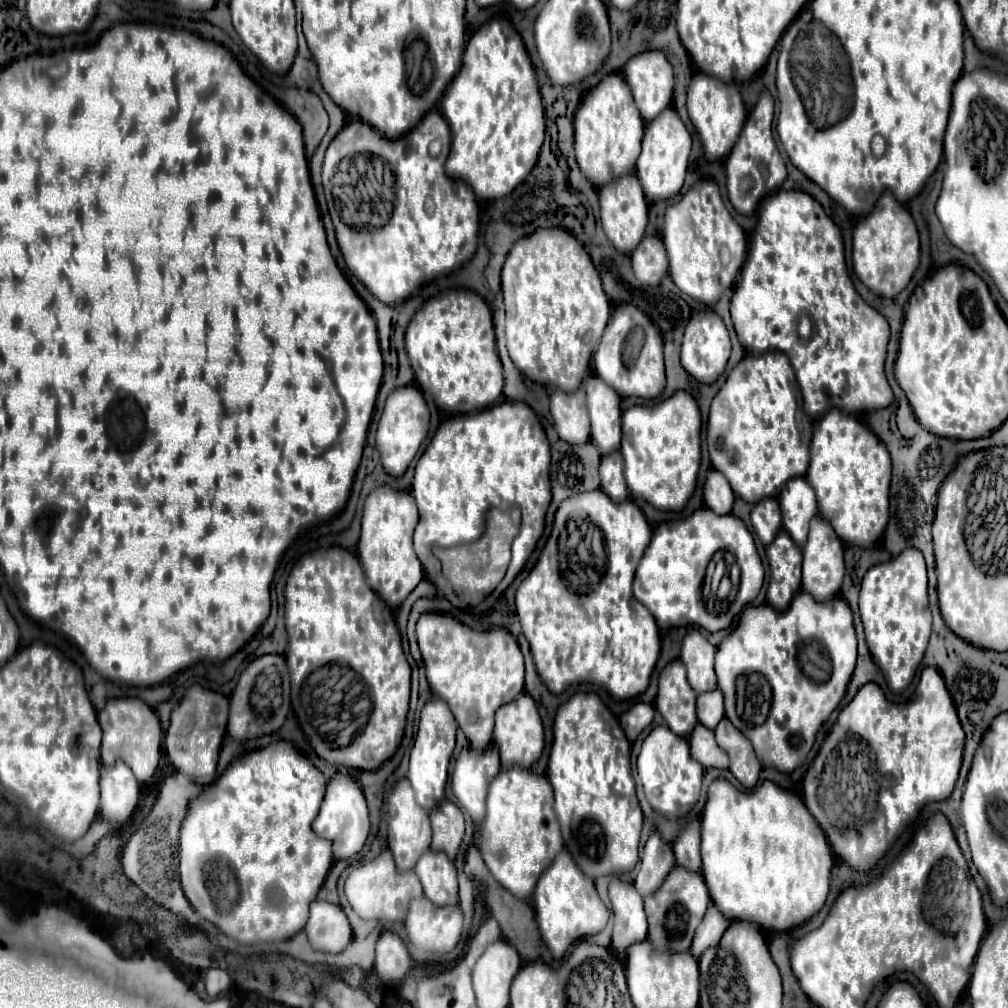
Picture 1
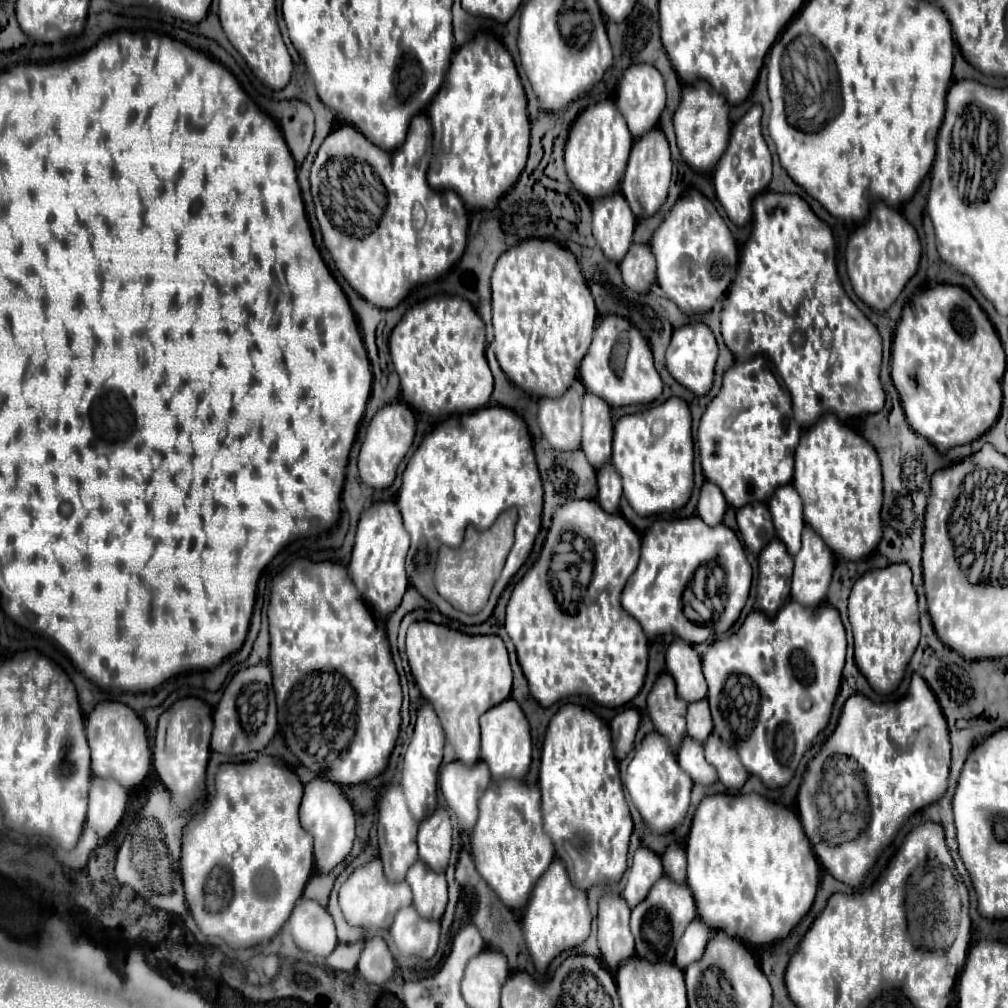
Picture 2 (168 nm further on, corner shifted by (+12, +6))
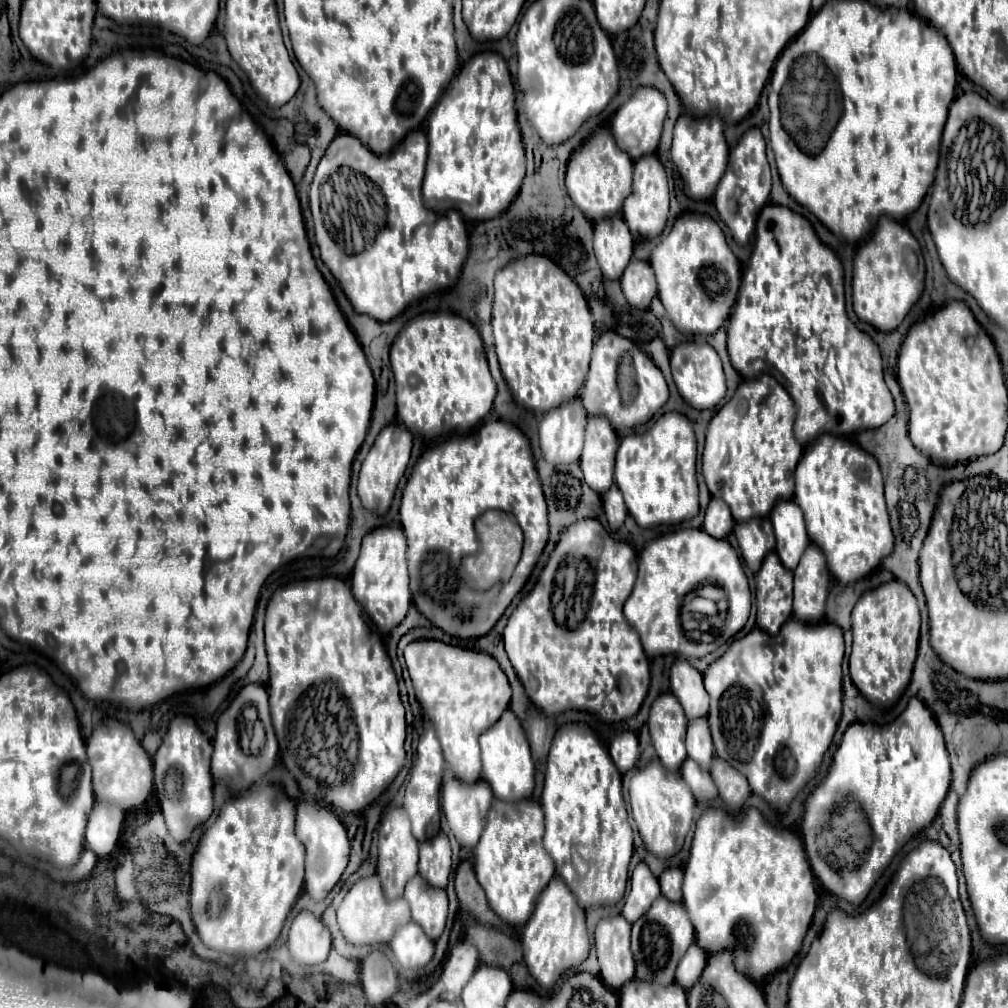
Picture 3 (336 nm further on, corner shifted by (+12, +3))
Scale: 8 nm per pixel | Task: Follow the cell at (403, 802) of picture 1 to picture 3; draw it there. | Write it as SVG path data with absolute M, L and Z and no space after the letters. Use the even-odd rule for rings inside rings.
M387 807L377 831L377 847L379 847L379 861L377 861L377 875L381 879L383 891L387 899L397 899L403 895L405 883L417 875L417 841L411 833L411 823L407 811L403 807Z

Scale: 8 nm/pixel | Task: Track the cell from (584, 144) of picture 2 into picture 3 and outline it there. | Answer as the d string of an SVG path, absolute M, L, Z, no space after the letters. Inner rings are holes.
M607 127L597 129L577 151L573 151L567 173L565 173L565 187L573 203L587 215L587 219L595 221L601 217L621 215L621 207L625 197L631 193L631 173L633 161L615 145L615 137Z

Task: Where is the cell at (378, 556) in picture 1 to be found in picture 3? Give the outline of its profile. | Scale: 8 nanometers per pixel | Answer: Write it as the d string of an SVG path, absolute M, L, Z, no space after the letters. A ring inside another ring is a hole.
M377 527L363 537L361 553L351 575L351 589L369 619L377 625L381 635L389 635L395 625L403 621L411 607L411 589L407 575L407 541L401 527Z

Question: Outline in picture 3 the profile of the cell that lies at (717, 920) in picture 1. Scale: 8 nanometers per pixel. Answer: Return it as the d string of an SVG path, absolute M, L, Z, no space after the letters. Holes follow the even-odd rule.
M693 941L691 949L687 949L687 953L681 957L681 961L677 965L675 981L683 989L689 989L699 979L699 973L703 971L705 963L707 963L707 953Z

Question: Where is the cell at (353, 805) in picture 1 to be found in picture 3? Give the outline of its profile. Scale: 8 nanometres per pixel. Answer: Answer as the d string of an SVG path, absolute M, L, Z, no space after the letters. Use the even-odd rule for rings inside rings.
M299 799L297 801L297 837L299 841L305 845L307 849L307 859L305 859L305 891L313 897L313 899L323 899L341 879L341 873L347 867L349 861L349 837L347 837L347 829L341 823L341 819L337 817L337 813L333 813L331 809L315 803L315 801L307 801L307 799Z

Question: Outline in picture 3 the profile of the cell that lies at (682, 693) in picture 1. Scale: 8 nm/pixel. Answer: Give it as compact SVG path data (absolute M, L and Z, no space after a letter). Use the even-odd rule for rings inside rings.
M661 693L649 711L649 733L653 747L669 771L679 771L681 763L687 759L685 753L685 731L687 731L687 717L675 695Z

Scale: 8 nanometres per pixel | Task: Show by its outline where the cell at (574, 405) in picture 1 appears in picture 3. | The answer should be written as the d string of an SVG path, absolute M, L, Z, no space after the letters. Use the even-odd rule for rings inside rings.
M579 397L549 409L539 423L539 441L543 457L553 465L569 465L579 461L583 449L583 433L587 411Z

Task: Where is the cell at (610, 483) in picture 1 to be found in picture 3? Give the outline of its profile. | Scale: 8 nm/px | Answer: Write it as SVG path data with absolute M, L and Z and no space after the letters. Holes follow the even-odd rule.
M615 483L611 485L611 489L607 489L607 493L603 493L603 509L605 509L611 531L617 531L627 517L627 507L625 507L623 495L619 493L619 487Z

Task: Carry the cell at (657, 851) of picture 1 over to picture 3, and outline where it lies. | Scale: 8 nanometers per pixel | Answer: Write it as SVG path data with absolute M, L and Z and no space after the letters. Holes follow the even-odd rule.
M639 863L633 869L631 875L631 891L627 895L627 901L623 905L623 917L633 923L637 921L649 907L651 903L661 895L659 891L659 879L651 873L647 863Z

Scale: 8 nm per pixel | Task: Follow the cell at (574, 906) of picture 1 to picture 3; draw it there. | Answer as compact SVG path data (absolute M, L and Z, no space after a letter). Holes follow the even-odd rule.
M559 875L549 881L547 889L543 889L531 921L527 921L527 925L523 927L523 955L529 973L543 989L551 989L563 971L579 965L589 955L585 911L579 909L579 903L575 901L575 897L571 897L571 891L567 889L567 885L563 885L563 879Z

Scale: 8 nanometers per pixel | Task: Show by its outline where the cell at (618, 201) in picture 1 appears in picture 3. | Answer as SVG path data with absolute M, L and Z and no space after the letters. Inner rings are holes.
M615 215L597 221L593 229L595 229L593 239L595 257L599 261L603 277L619 279L633 253L633 237L627 229L627 223L619 215Z

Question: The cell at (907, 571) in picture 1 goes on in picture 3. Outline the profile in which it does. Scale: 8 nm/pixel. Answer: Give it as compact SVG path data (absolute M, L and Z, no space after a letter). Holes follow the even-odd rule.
M893 579L877 589L865 591L855 603L853 613L853 651L849 659L851 679L857 689L875 705L895 703L909 685L917 641L919 641L919 607L915 595L903 581Z

